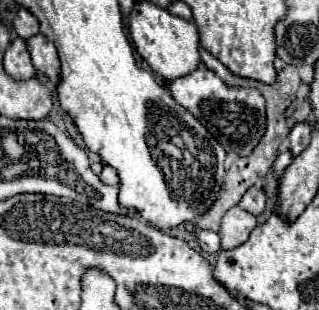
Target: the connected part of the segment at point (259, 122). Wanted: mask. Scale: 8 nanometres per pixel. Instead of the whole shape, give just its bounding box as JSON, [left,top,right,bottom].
[168,66,266,156]

